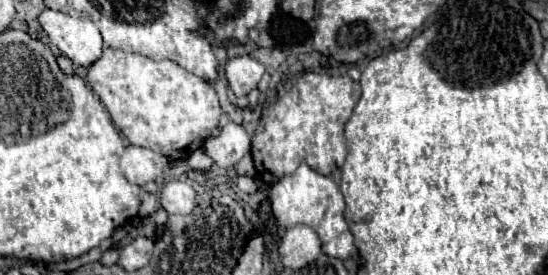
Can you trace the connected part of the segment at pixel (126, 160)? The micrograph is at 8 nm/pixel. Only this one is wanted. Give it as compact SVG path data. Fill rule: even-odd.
M127 146L125 154L121 156L121 172L123 176L137 186L143 186L151 180L157 180L169 164L169 158L163 154L155 154L149 148L141 146Z

